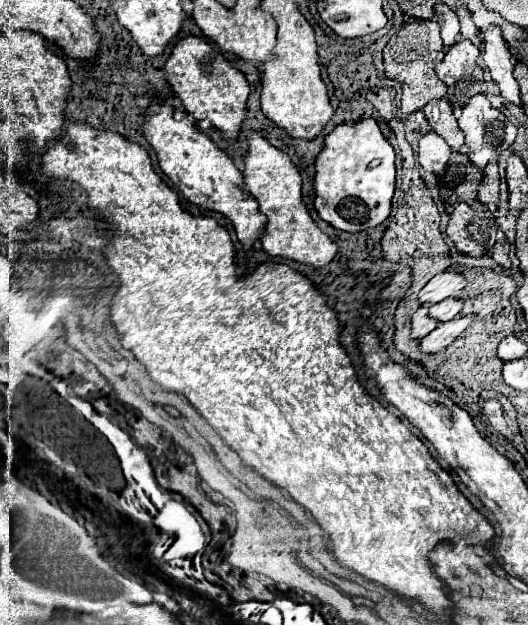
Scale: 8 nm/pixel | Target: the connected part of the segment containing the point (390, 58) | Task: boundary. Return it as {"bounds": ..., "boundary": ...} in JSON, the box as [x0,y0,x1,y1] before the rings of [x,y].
{"bounds":[384,18,446,116],"boundary":[[[408,18],[402,28],[392,34],[392,38],[388,40],[388,44],[384,46],[384,76],[398,80],[404,94],[402,94],[402,114],[408,116],[416,110],[422,110],[430,100],[438,100],[446,96],[446,84],[442,80],[438,80],[438,76],[434,74],[434,66],[438,62],[442,62],[444,58],[444,46],[442,46],[442,38],[440,38],[440,26],[432,20],[416,20],[416,18]]]}

